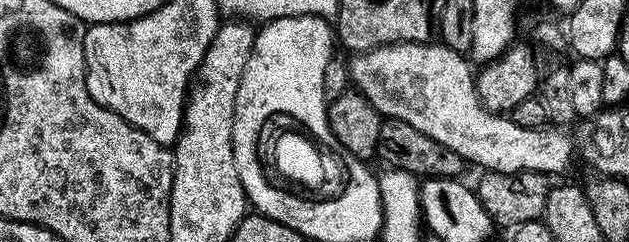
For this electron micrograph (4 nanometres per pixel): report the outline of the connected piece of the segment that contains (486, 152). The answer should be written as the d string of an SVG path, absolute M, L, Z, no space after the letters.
M438 41L430 42L398 42L392 46L378 46L365 50L350 59L351 81L354 89L377 108L384 118L405 120L405 124L413 124L425 136L433 136L437 144L445 144L445 148L453 148L464 163L480 166L480 171L516 174L517 172L537 172L554 176L563 174L571 166L571 157L575 154L575 146L571 143L568 131L563 128L521 128L507 114L497 114L494 110L486 110L479 94L475 91L476 75L471 74L472 63L464 55Z

